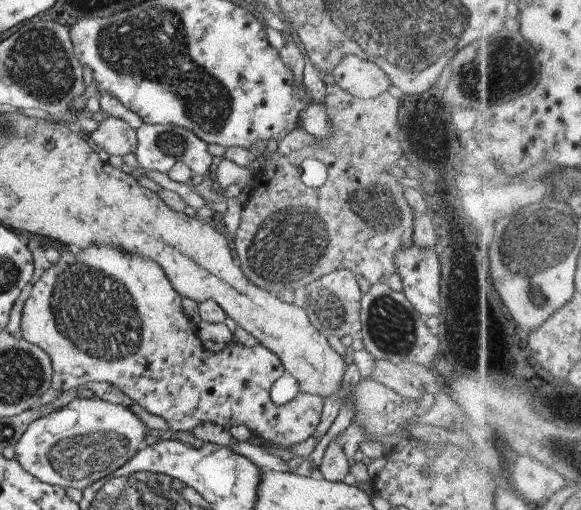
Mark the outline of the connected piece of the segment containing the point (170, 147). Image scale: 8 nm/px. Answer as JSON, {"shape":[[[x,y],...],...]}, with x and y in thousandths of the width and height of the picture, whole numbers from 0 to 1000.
{"shape":[[[244,241],[234,255],[232,265],[236,284],[232,296],[227,300],[243,333],[260,331],[260,335],[274,335],[274,339],[286,339],[305,318],[317,320],[334,343],[353,345],[365,333],[367,304],[356,298],[356,280],[346,276],[336,261],[291,243],[253,243]]]}

